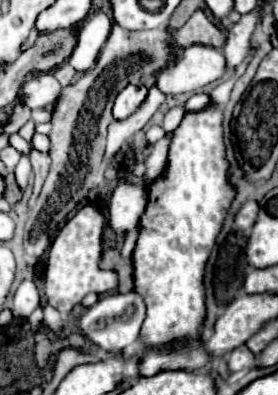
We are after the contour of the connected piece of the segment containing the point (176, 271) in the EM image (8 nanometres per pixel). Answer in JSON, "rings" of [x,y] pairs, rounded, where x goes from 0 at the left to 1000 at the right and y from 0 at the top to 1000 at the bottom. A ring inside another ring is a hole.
{"rings":[[[755,266],[712,286],[669,286],[647,322],[626,332],[597,433],[540,468],[532,519],[511,539],[504,595],[482,656],[482,737],[504,742],[525,762],[525,813],[511,823],[511,863],[532,878],[583,878],[612,863],[662,863],[683,853],[719,853],[712,823],[734,813],[734,671],[755,646],[755,630],[791,585],[799,554],[827,527],[849,478],[813,463],[813,397],[799,357],[799,281],[784,266]]]}

